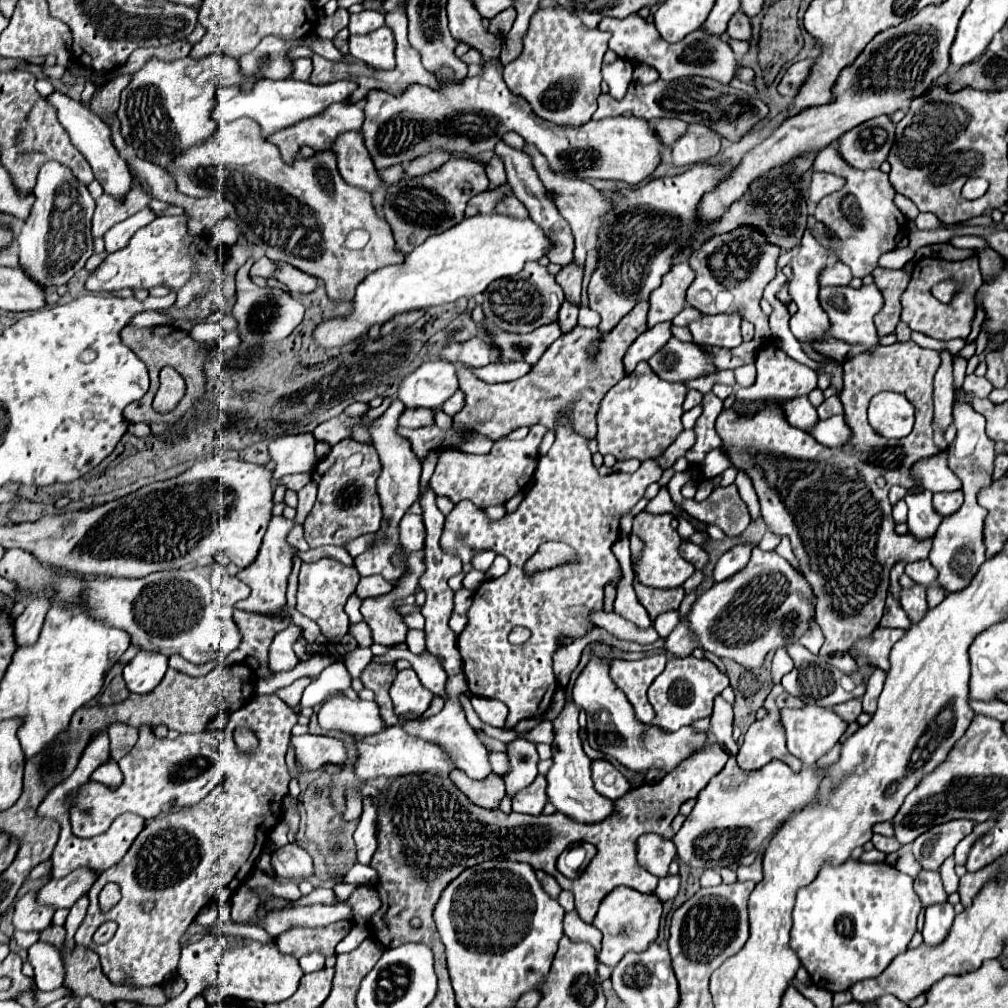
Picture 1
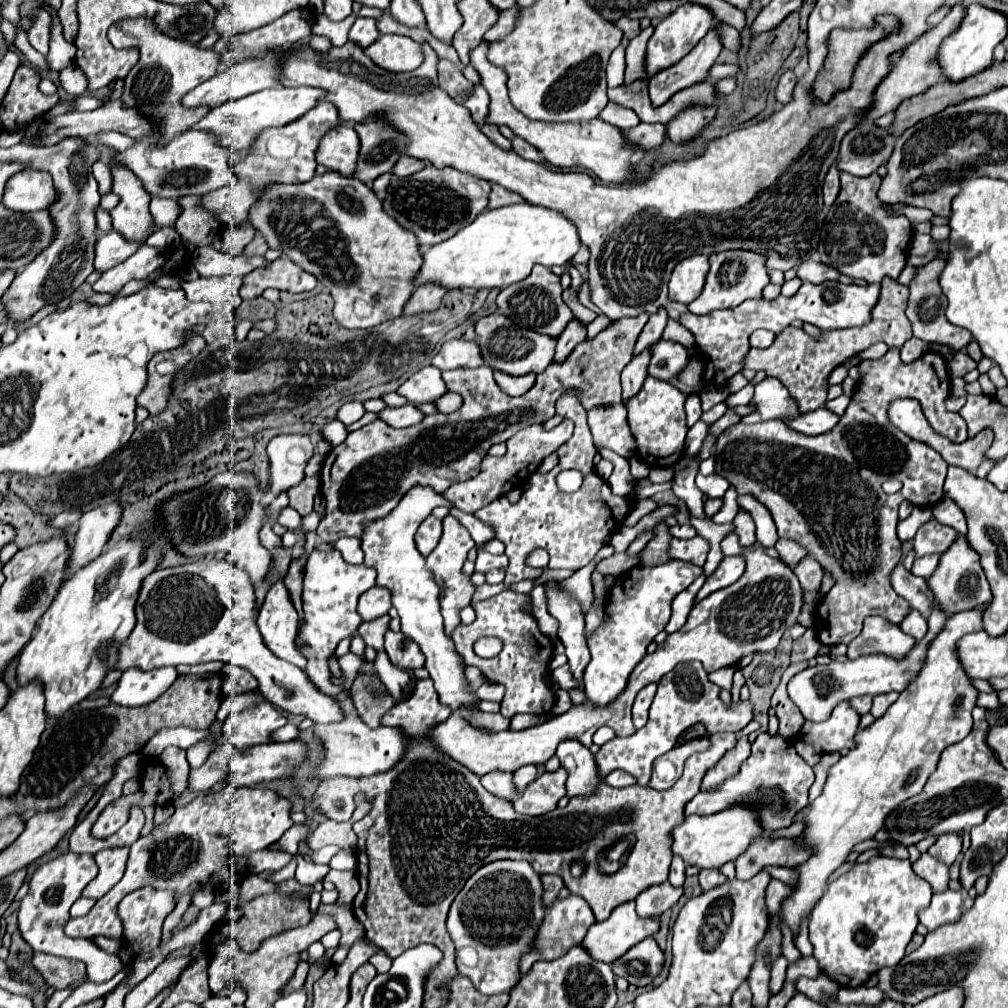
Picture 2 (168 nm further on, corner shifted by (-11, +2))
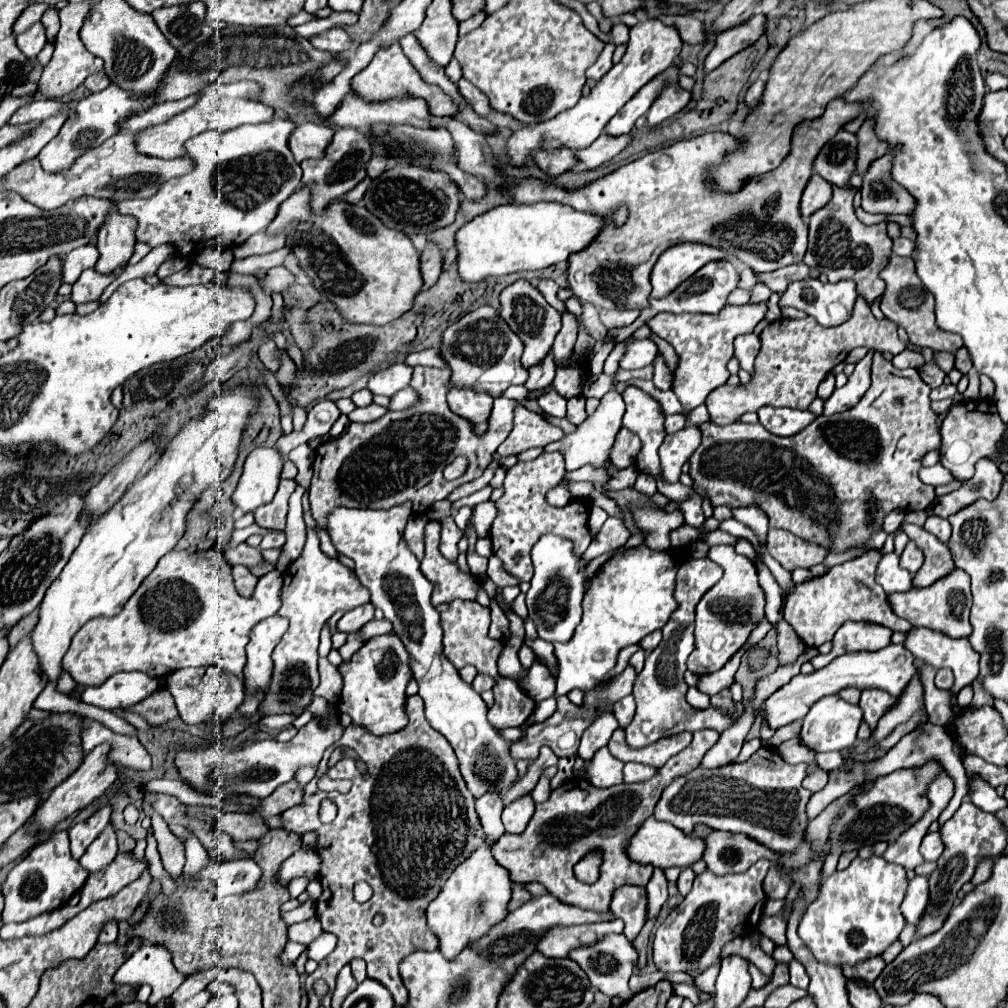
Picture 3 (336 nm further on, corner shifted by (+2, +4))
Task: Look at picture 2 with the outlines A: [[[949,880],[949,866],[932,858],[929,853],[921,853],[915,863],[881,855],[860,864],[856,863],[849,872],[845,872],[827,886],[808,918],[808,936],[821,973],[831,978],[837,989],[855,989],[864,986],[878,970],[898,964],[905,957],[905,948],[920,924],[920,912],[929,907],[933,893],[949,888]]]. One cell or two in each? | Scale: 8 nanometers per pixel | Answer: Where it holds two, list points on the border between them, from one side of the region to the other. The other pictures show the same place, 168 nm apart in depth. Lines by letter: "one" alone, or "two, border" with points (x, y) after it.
A: two, border (912, 863), (912, 869), (929, 884), (934, 892)

